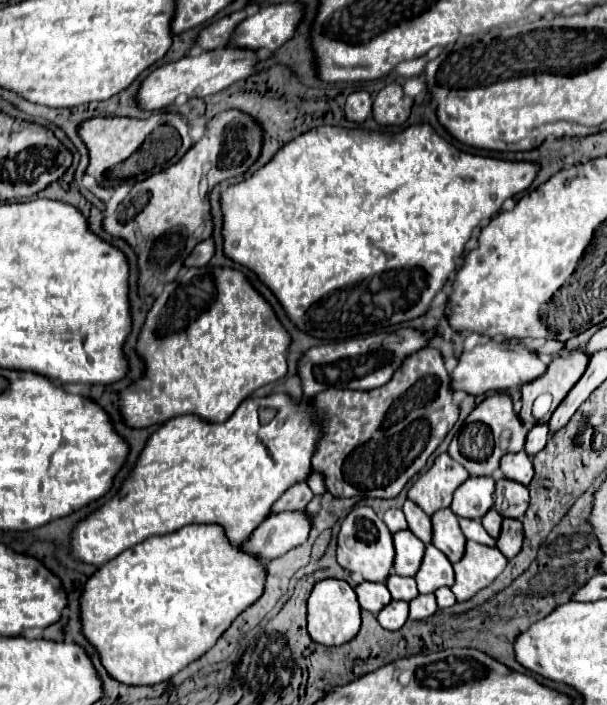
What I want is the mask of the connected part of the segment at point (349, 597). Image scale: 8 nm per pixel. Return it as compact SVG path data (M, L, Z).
M321 580L315 584L307 602L309 636L323 646L341 646L351 642L361 628L361 608L355 590L345 580Z

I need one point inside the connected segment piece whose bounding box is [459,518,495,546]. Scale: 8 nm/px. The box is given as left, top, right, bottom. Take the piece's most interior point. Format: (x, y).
(473, 529)

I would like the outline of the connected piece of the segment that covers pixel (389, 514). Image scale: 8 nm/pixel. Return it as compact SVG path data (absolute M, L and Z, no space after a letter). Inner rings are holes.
M397 508L387 510L383 520L385 520L387 528L391 530L391 534L395 534L395 532L399 532L399 530L407 530L407 528L409 528L409 526L407 526L407 520L405 520L405 514L403 514L401 510L397 510Z

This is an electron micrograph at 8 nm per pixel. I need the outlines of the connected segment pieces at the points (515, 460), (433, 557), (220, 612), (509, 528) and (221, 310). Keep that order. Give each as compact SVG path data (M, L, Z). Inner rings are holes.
M517 452L511 456L503 456L501 460L501 474L509 480L529 486L533 478L533 462L525 452Z
M427 546L423 564L415 576L421 594L433 594L437 588L451 588L455 584L455 572L447 556L435 546Z
M191 524L185 526L177 532L165 534L165 536L151 536L147 540L143 540L141 544L137 544L135 548L121 552L115 560L109 560L107 564L103 564L99 568L99 572L95 572L89 582L85 584L83 590L83 598L81 598L81 614L83 614L83 632L87 636L87 640L99 650L101 662L107 668L107 672L117 678L123 684L131 684L131 686L143 686L143 684L159 684L159 682L167 682L171 676L175 676L181 668L185 668L187 664L195 662L197 658L201 658L207 650L211 650L215 646L215 642L225 634L225 630L235 622L235 618L247 610L247 606L255 604L261 596L263 596L263 588L267 584L267 566L261 562L259 556L251 556L249 552L245 552L241 546L231 544L231 540L225 534L225 528L221 524Z
M503 520L501 536L497 538L497 548L505 558L515 558L523 548L523 524L521 520Z
M203 266L203 268L181 270L181 274L173 282L165 284L161 296L157 296L153 308L147 314L145 326L143 326L139 342L137 342L137 352L147 362L147 374L137 384L133 384L127 390L119 392L119 410L121 410L123 418L125 418L125 422L129 426L135 426L135 428L145 428L145 426L151 426L151 424L159 424L159 422L165 422L165 420L175 418L179 414L197 414L197 416L201 416L201 418L205 418L209 422L227 420L231 416L231 412L235 412L239 408L239 404L245 398L249 398L257 388L261 388L265 384L271 384L271 382L277 382L287 374L287 350L289 350L289 346L291 346L291 334L281 326L273 306L255 290L255 286L247 280L247 276L241 270L227 268L227 266Z

